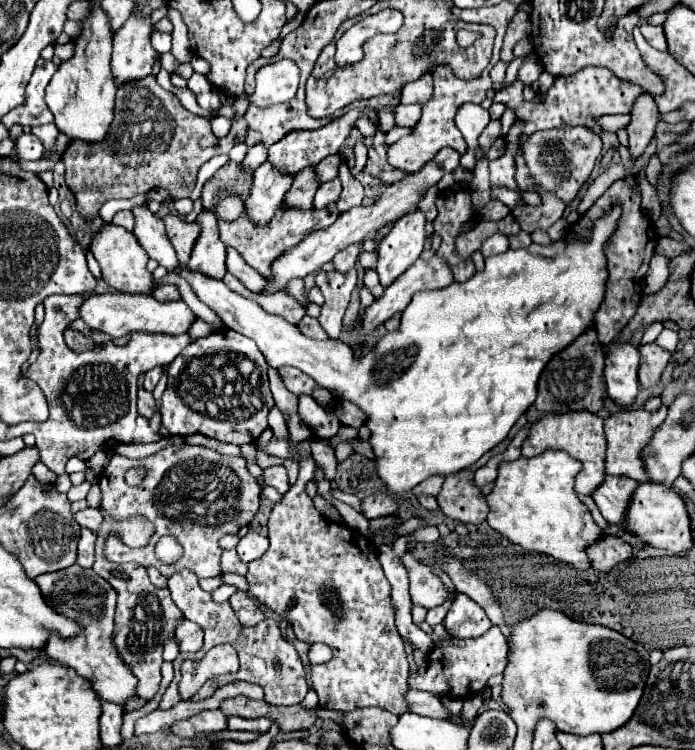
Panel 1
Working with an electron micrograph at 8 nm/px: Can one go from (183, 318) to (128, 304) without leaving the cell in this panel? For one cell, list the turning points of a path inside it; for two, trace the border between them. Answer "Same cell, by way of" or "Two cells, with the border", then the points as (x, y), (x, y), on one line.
Same cell, by way of (156, 316)

